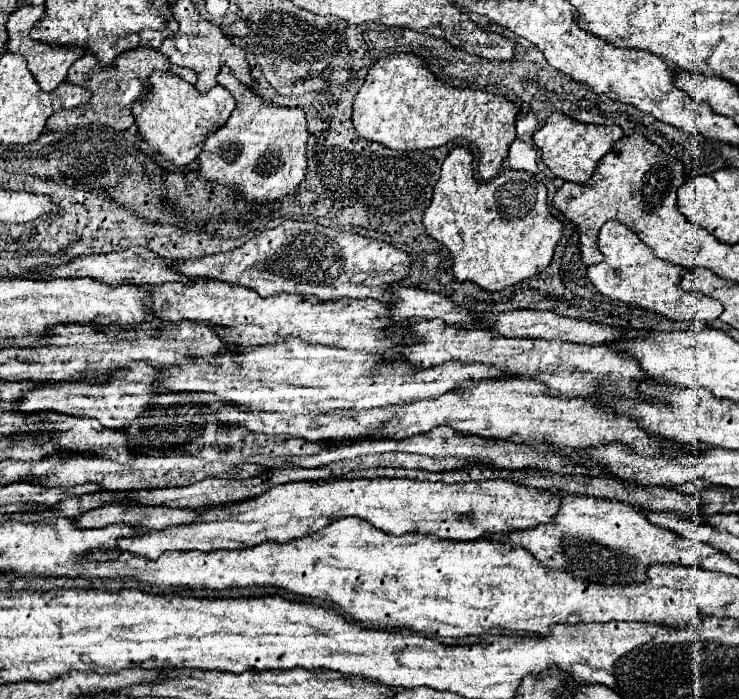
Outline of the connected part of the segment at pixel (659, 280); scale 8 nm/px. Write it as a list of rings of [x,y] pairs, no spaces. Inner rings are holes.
[[[607,221],[601,227],[599,233],[599,251],[603,253],[603,263],[591,265],[587,269],[589,281],[595,285],[597,291],[601,291],[609,299],[617,299],[623,303],[631,303],[643,309],[649,309],[653,313],[665,315],[673,321],[705,321],[711,323],[719,319],[723,305],[699,291],[685,291],[679,287],[683,267],[671,265],[663,259],[657,259],[653,249],[637,237],[629,227],[625,227],[621,221]]]

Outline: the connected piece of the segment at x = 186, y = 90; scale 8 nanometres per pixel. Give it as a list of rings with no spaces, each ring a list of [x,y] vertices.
[[[155,71],[149,75],[147,83],[149,89],[145,97],[133,105],[133,117],[139,133],[171,163],[189,165],[199,157],[207,135],[227,123],[231,111],[235,109],[233,95],[221,85],[215,85],[207,93],[199,93],[191,83],[169,71]]]

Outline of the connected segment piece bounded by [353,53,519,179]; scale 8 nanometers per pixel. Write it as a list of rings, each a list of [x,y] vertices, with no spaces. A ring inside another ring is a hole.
[[[397,53],[393,57],[379,59],[367,73],[367,79],[363,87],[359,89],[355,103],[353,103],[353,125],[359,137],[381,143],[389,149],[397,151],[415,151],[415,149],[431,149],[441,147],[455,137],[461,139],[473,139],[473,143],[479,147],[481,163],[479,171],[483,179],[491,179],[499,173],[503,159],[507,157],[509,145],[513,143],[515,135],[515,117],[519,113],[519,105],[509,101],[503,95],[487,93],[481,89],[459,89],[441,83],[429,69],[423,57],[413,53]]]

